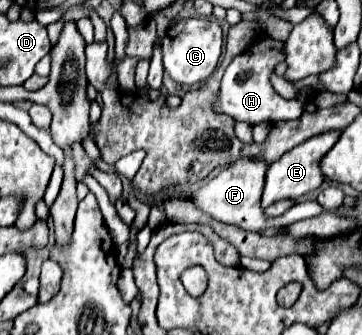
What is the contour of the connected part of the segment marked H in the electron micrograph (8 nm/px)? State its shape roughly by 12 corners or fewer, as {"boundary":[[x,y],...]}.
{"boundary":[[269,36],[225,70],[215,112],[235,122],[297,120],[311,88],[281,98],[269,74],[283,42]]}

